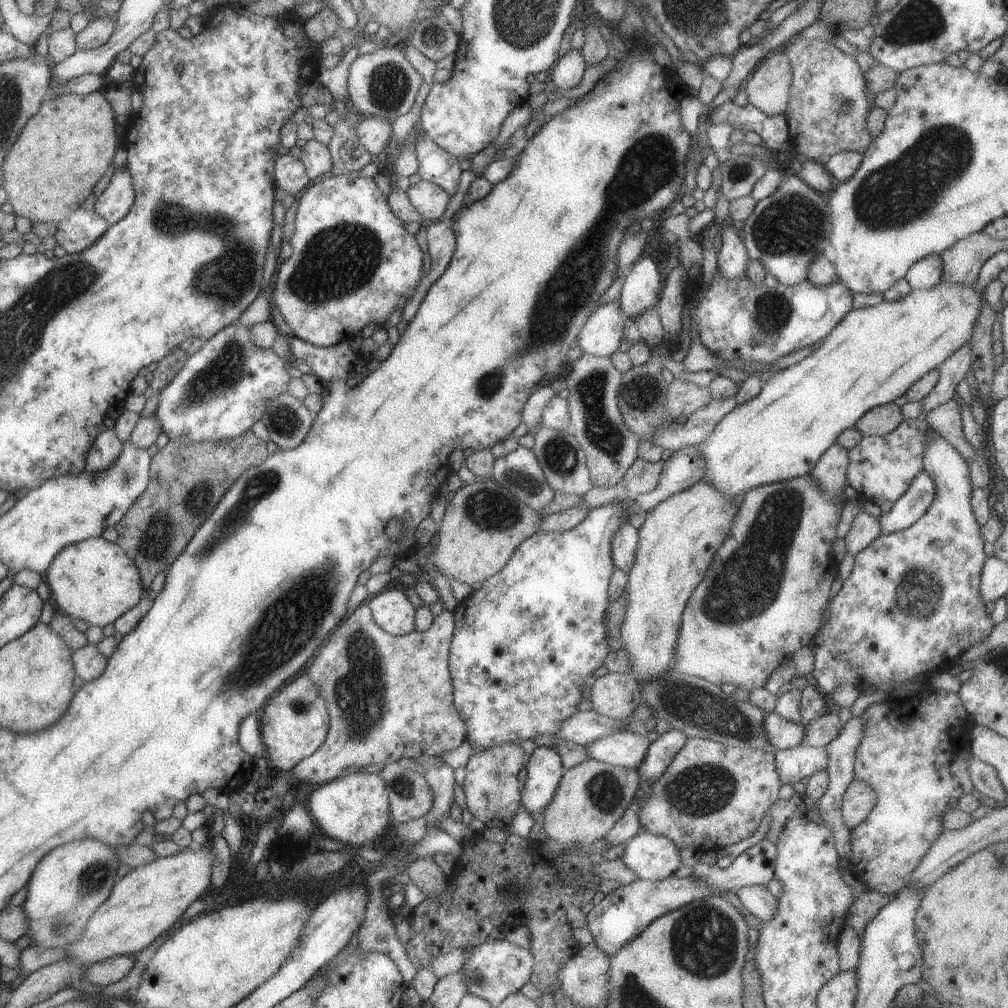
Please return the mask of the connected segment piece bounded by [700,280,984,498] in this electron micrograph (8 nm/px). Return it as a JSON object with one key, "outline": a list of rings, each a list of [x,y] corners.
{"outline":[[[940,281],[934,288],[928,290],[912,289],[908,295],[897,301],[886,301],[881,304],[852,309],[846,316],[832,329],[832,332],[825,337],[825,342],[815,350],[810,356],[807,356],[799,363],[791,365],[786,369],[777,371],[766,385],[763,386],[762,392],[752,400],[741,405],[736,405],[732,412],[729,412],[714,428],[712,434],[700,445],[702,454],[705,458],[705,478],[704,480],[713,484],[713,487],[725,495],[742,495],[747,490],[763,484],[789,481],[796,477],[809,475],[810,471],[816,466],[820,457],[837,442],[838,435],[844,430],[854,427],[856,421],[866,414],[871,408],[892,402],[920,380],[929,370],[939,367],[953,352],[962,348],[964,344],[971,339],[971,334],[976,324],[976,319],[980,314],[984,294],[978,294],[974,285],[961,285]]]}

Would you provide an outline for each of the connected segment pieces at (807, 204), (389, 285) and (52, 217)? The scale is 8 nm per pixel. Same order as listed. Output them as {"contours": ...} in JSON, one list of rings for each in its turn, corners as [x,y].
{"contours":[[[[792,171],[784,173],[778,188],[770,196],[759,200],[751,215],[745,220],[744,244],[749,258],[759,260],[766,273],[775,276],[782,285],[794,286],[808,279],[808,269],[813,260],[818,255],[830,254],[831,251],[829,236],[833,226],[827,200],[825,194],[810,186],[800,175]]],[[[348,173],[333,175],[332,178],[325,176],[317,180],[312,187],[304,192],[299,200],[294,235],[290,242],[294,249],[293,254],[288,260],[279,260],[273,277],[273,305],[278,307],[295,336],[319,347],[331,347],[344,341],[350,341],[368,324],[387,324],[388,316],[397,309],[406,306],[406,303],[410,300],[413,292],[416,292],[422,280],[423,253],[416,241],[416,237],[404,228],[404,223],[394,214],[387,201],[387,196],[381,191],[381,188],[372,177],[365,177],[359,174],[353,178]]],[[[97,90],[87,95],[68,93],[62,96],[52,96],[52,98],[44,100],[42,106],[38,109],[38,112],[33,117],[29,118],[24,130],[22,130],[22,134],[20,134],[20,138],[18,138],[18,142],[16,142],[16,146],[14,146],[14,148],[6,155],[2,166],[3,177],[5,180],[3,188],[9,194],[8,203],[13,206],[16,216],[22,215],[28,217],[33,223],[54,222],[58,225],[62,219],[70,216],[72,212],[80,207],[86,198],[93,193],[92,190],[94,190],[94,186],[96,186],[98,180],[102,178],[102,175],[106,172],[108,166],[112,164],[114,154],[120,147],[118,136],[116,136],[116,124],[115,112],[108,102],[108,99],[105,97],[105,90]]]]}

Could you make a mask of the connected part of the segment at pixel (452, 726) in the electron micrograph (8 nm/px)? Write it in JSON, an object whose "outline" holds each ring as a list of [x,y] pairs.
{"outline":[[[367,601],[348,615],[330,634],[328,642],[308,668],[307,673],[326,699],[330,728],[320,748],[312,756],[303,758],[291,770],[293,782],[319,787],[342,777],[342,772],[350,766],[386,765],[402,759],[416,761],[425,767],[444,764],[441,756],[457,749],[466,740],[467,731],[454,704],[449,667],[455,626],[454,613],[443,609],[440,615],[435,616],[428,630],[414,630],[402,636],[394,636],[378,626]]]}

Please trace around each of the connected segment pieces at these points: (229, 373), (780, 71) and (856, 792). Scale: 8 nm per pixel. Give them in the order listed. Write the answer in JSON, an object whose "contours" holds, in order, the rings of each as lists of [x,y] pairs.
{"contours":[[[[236,321],[207,339],[206,344],[186,361],[184,368],[172,382],[159,392],[155,417],[161,424],[162,432],[170,439],[184,437],[201,443],[238,438],[250,430],[254,422],[261,420],[268,402],[287,392],[291,378],[288,369],[288,362],[281,359],[272,349],[263,349],[254,344],[249,328]]],[[[784,50],[772,51],[751,75],[742,86],[749,102],[768,116],[784,115],[793,81],[793,68]]],[[[854,778],[844,793],[841,808],[848,828],[852,830],[856,825],[864,822],[875,803],[876,792],[872,786],[864,780]]]]}

